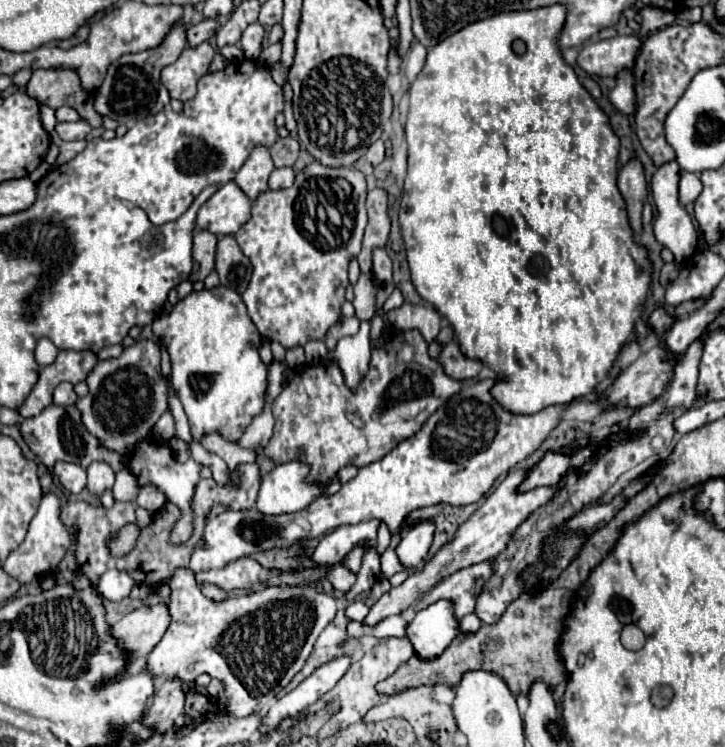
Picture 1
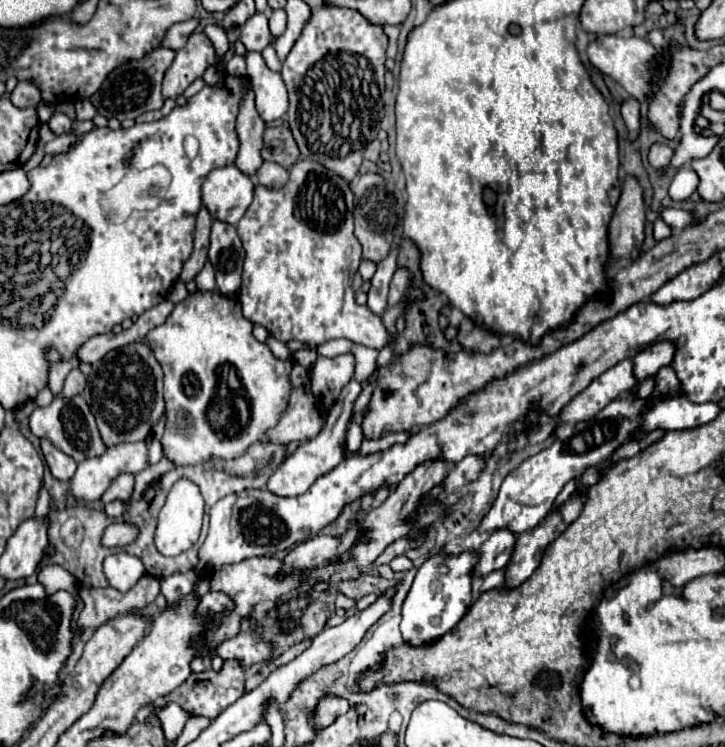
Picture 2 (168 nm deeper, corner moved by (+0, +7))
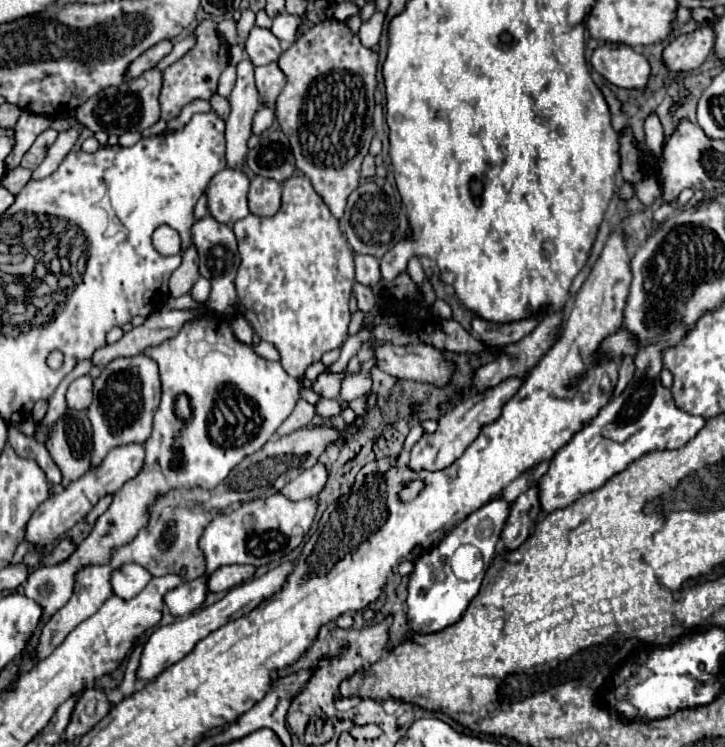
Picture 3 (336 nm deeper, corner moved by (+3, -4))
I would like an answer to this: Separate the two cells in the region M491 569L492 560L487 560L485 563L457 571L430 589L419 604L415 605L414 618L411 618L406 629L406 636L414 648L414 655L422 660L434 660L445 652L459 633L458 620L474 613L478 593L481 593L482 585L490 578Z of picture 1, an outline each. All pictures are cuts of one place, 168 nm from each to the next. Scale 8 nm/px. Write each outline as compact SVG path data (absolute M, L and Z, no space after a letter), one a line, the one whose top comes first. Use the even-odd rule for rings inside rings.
M487 560L485 563L453 573L428 591L419 604L415 605L415 613L428 608L438 600L447 600L453 604L456 620L474 613L478 593L481 593L482 585L490 578L491 569L492 560Z
M438 600L416 612L411 619L406 636L414 648L414 655L422 660L439 658L459 633L453 604L447 600Z

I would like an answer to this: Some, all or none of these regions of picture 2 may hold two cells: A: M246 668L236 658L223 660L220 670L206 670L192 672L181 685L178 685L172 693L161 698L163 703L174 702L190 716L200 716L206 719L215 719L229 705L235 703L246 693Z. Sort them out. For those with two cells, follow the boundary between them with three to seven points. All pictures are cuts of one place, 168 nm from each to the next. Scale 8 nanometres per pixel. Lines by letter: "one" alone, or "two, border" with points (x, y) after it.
A: one

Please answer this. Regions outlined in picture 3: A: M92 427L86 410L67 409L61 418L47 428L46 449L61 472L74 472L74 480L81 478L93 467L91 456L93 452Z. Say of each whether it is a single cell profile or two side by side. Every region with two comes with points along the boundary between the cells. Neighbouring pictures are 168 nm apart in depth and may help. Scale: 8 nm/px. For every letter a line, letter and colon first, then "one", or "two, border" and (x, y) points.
A: one

